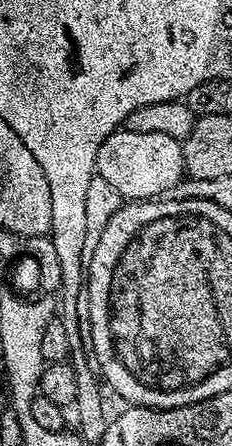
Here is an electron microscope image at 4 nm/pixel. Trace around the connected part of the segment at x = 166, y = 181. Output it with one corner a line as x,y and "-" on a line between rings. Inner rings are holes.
122,127
108,135
97,151
95,172
110,183
120,198
127,201
149,201
170,194
185,177
183,142
173,135
157,135
157,131
129,131

